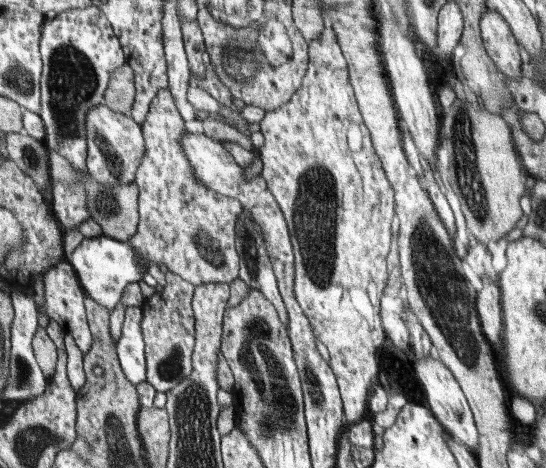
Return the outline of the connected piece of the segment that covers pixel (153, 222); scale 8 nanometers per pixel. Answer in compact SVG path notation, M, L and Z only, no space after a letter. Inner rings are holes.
M162 89L154 96L152 106L141 124L146 140L146 152L136 174L138 186L139 223L136 232L129 238L130 246L143 258L146 270L151 264L164 264L170 272L191 282L195 287L204 283L228 283L239 278L240 256L235 247L236 217L244 210L241 201L222 196L206 188L195 175L193 165L183 149L181 139L187 134L185 120L178 112L173 93Z

